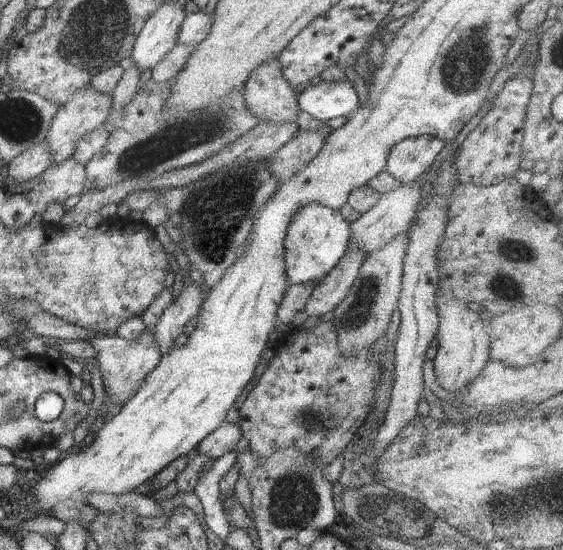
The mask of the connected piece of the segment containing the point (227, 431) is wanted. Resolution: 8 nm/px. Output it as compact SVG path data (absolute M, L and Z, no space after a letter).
M223 422L214 432L210 433L198 446L199 454L217 459L221 455L236 449L238 441L243 438L237 423Z

